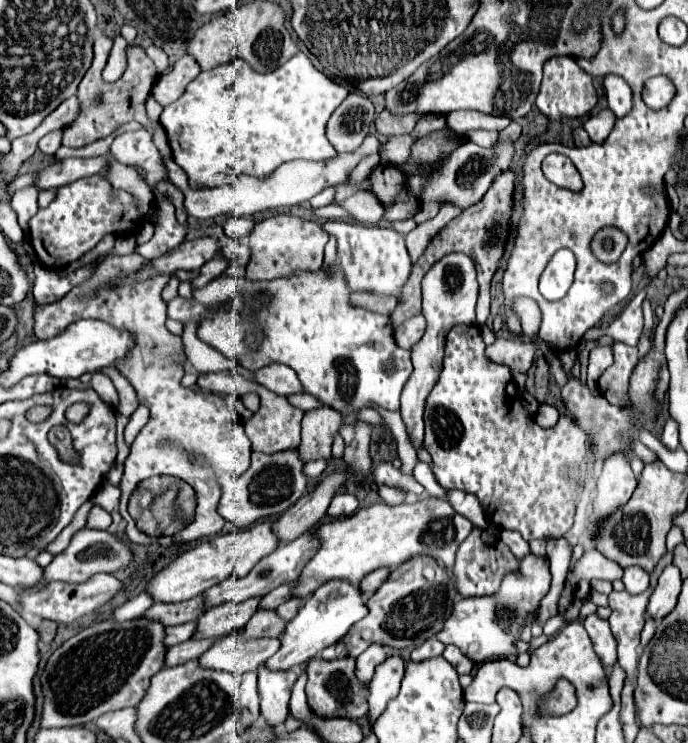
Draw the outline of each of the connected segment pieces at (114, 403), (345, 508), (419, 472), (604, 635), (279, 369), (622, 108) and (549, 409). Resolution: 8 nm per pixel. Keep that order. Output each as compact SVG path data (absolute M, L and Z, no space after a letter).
M95 372L91 378L91 388L99 394L99 398L103 398L103 402L107 402L107 406L111 406L117 412L119 396L117 396L117 390L115 390L115 386L107 374Z
M335 494L335 498L331 500L329 506L329 516L333 518L343 518L343 516L351 516L359 506L359 500L355 494Z
M417 462L415 470L413 470L413 476L415 476L417 482L421 482L431 492L431 496L445 498L445 490L435 482L435 478L433 478L433 474L431 474L431 470L429 470L429 466L425 462Z
M591 614L585 618L583 624L589 632L595 654L603 660L605 666L613 666L617 662L617 642L609 630L609 622L599 618L597 614Z
M283 364L265 366L255 372L255 378L259 384L263 384L265 388L269 388L271 392L279 396L291 396L291 394L305 392L297 374L289 366L283 366Z
M605 76L605 94L609 100L609 108L617 118L627 115L633 107L633 94L627 82L619 76Z
M541 404L539 410L537 410L537 414L535 414L535 418L545 428L555 426L557 424L557 408L555 406L549 406L549 404Z

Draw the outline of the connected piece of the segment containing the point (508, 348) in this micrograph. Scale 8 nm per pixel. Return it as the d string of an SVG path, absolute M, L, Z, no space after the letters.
M497 338L491 346L487 346L485 354L499 364L507 364L513 374L527 372L535 360L535 356L541 354L541 348L537 342L523 342L517 338Z

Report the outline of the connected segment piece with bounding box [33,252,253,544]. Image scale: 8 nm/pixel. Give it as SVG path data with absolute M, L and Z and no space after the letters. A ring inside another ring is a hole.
M134 252L126 256L107 256L95 264L93 274L79 286L75 286L69 294L61 300L51 304L33 306L35 318L35 336L39 340L57 336L63 332L71 322L79 318L97 318L109 322L117 328L133 330L137 338L137 346L129 360L119 364L119 372L133 384L137 398L143 406L149 406L149 424L137 434L135 442L131 444L131 452L125 460L125 474L119 484L121 488L121 504L119 512L127 520L127 538L135 544L153 544L153 538L143 534L135 520L127 512L129 498L139 482L153 478L153 476L175 476L183 478L195 494L197 494L197 508L195 520L185 526L173 540L177 542L191 542L203 536L213 536L223 530L223 516L217 512L217 504L221 498L221 486L217 482L217 472L227 472L241 476L251 466L251 442L243 430L243 422L235 418L237 414L225 404L221 394L189 390L181 386L181 368L185 362L181 336L171 334L165 328L165 308L167 304L161 300L161 292L169 282L169 274L151 276L147 280L135 280L133 276L143 270L145 260ZM191 456L203 458L203 464L191 460Z

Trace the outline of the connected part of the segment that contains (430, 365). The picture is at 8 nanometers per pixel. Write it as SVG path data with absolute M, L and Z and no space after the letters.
M447 254L431 266L423 278L423 316L427 320L427 330L423 338L411 348L413 374L407 380L401 394L401 418L405 422L407 434L415 450L423 446L423 406L431 388L439 380L445 336L455 324L475 324L475 302L477 302L477 278L475 264L467 254Z

